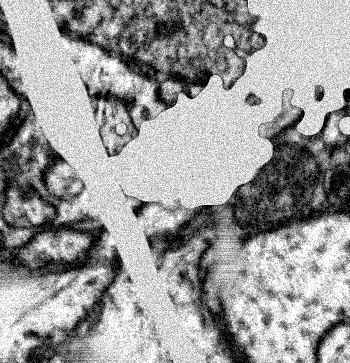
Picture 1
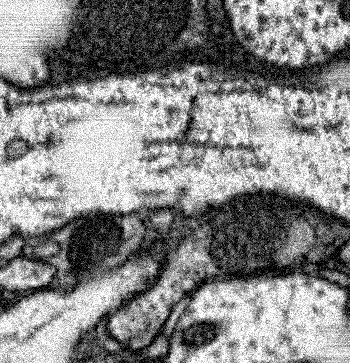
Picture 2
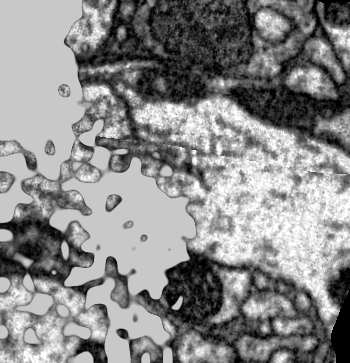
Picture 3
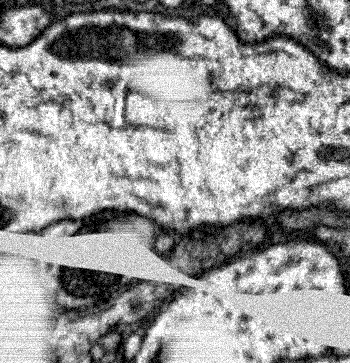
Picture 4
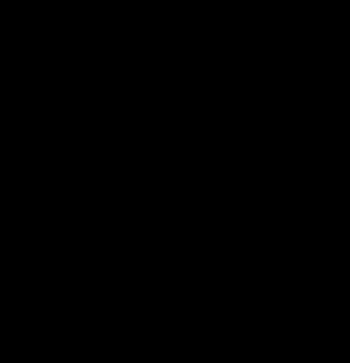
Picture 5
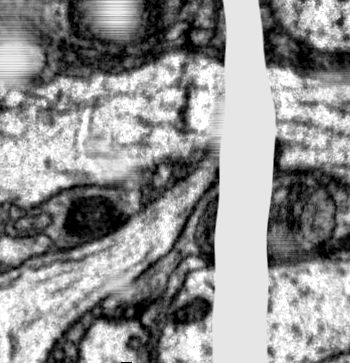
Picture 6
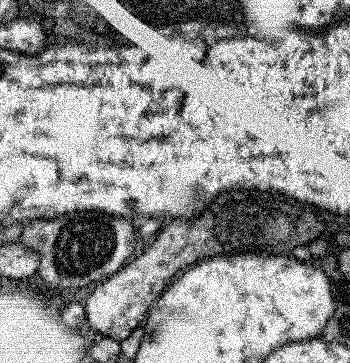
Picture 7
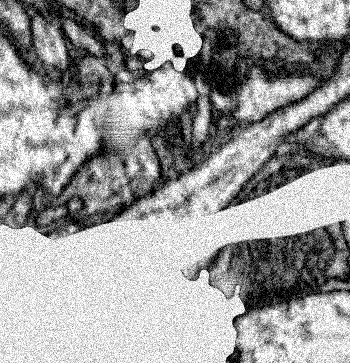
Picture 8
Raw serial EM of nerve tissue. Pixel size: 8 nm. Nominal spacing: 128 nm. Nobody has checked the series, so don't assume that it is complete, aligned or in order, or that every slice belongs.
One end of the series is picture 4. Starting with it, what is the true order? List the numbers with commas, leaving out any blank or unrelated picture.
4, 3, 7, 2, 6, 8, 1

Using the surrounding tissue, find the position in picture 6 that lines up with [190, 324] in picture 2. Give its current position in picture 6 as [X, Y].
[173, 306]

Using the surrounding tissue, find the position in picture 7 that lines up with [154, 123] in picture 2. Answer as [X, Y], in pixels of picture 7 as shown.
[150, 108]

